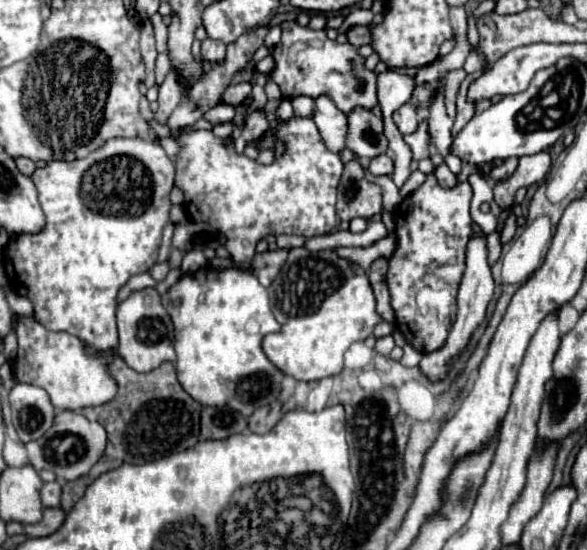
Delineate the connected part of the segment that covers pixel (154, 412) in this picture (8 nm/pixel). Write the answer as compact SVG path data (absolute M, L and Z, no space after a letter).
M117 355L111 365L111 373L119 385L115 399L101 407L87 407L81 411L89 421L105 425L107 449L85 477L79 477L77 481L67 481L63 485L61 509L65 509L67 513L83 497L85 489L105 471L117 469L123 463L135 465L141 463L141 459L157 461L169 457L171 453L191 449L199 441L201 405L181 389L173 363L163 363L159 369L153 369L149 373L137 373L127 367L127 363Z

